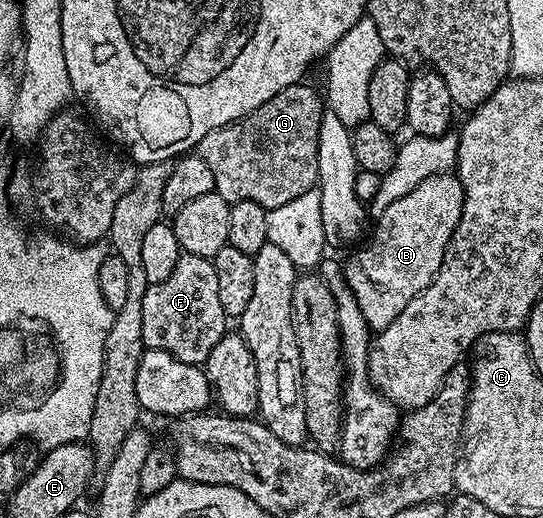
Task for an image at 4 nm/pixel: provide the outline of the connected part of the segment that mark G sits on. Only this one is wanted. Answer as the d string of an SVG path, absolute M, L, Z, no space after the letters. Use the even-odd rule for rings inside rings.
M302 81L295 85L287 85L271 97L271 101L263 101L259 109L251 109L241 119L223 125L219 129L211 129L207 137L197 144L196 154L207 161L211 168L211 177L215 177L215 189L231 205L239 201L255 201L266 209L286 205L294 201L295 197L305 194L317 186L317 170L319 169L319 125L323 113L327 110L326 104L317 96L313 87Z

